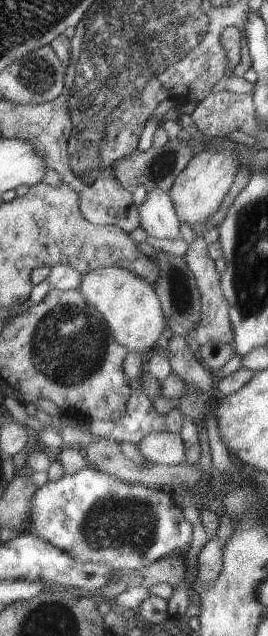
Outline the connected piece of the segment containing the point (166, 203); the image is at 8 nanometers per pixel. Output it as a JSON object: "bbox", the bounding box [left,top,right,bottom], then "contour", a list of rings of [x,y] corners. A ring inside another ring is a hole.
{"bbox":[140,190,182,239],"contour":[[[152,190],[140,208],[144,230],[155,238],[181,239],[182,218],[174,198],[167,191]]]}

